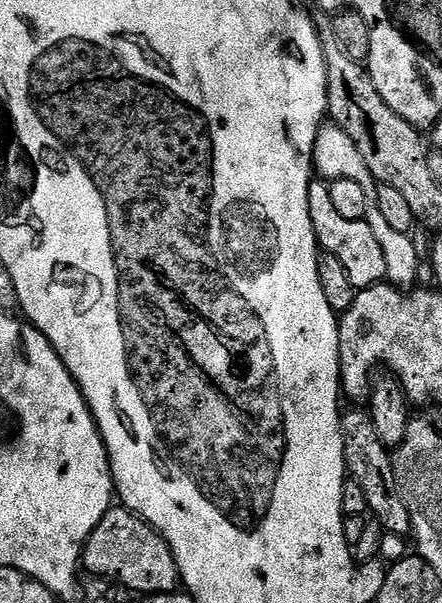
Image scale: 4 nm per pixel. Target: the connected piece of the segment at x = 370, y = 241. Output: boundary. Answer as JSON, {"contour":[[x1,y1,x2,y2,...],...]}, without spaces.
{"contour":[[312,183,309,190,309,218,313,222,315,239,319,241,320,249,341,261,355,289,372,288,386,277,385,254,381,251,381,242,377,242,377,234,373,234,370,223,367,220,341,218,341,214,333,210,333,202,329,202,329,187,326,183]]}

